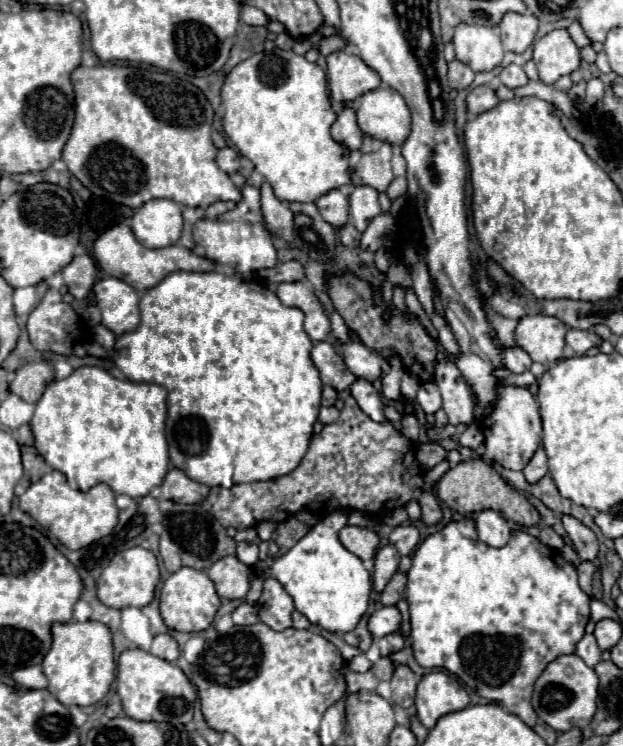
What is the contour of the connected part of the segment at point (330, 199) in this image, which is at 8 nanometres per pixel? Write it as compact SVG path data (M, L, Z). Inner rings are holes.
M330 190L316 200L318 212L334 228L342 228L348 222L348 198L340 190Z

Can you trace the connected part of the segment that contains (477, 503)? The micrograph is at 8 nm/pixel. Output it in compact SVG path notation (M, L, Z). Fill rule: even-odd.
M480 458L478 460L460 462L458 466L450 468L440 478L440 482L436 484L436 494L448 508L452 508L458 514L474 514L474 512L494 510L494 512L502 514L506 520L512 520L512 522L522 524L522 526L534 526L534 524L540 522L538 512L530 506L530 502L520 492L510 488L500 478L500 474L490 464L486 464Z

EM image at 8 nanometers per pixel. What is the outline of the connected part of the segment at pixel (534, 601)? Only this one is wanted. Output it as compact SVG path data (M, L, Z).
M464 518L460 522L450 522L446 524L442 530L430 534L412 554L412 568L408 570L408 584L406 584L406 600L410 604L410 638L412 638L412 650L414 650L414 658L420 666L424 668L446 668L450 674L454 674L456 678L460 678L468 688L478 690L478 694L486 700L492 702L502 702L504 708L510 714L516 714L524 724L534 726L538 716L532 712L530 706L530 694L532 694L532 684L536 682L536 676L540 676L540 672L558 656L562 654L572 654L578 640L584 636L584 628L590 620L590 598L580 590L578 586L578 576L576 576L576 568L568 562L562 560L558 550L552 548L544 548L534 536L526 534L526 532L512 532L510 542L504 548L492 548L486 546L482 542L478 542L476 538L476 526L470 518Z

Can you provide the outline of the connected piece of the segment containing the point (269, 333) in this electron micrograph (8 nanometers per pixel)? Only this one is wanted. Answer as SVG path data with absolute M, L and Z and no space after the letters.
M174 272L166 276L158 286L146 290L140 300L140 324L136 330L122 334L116 338L114 344L114 366L132 382L152 382L160 384L168 390L168 418L166 418L166 438L168 438L168 450L170 450L170 460L176 468L180 468L188 478L204 484L204 486L222 486L222 488L232 488L234 484L242 482L266 482L274 480L278 476L284 476L292 472L302 456L308 450L310 436L312 436L312 426L318 420L318 410L320 410L320 396L322 396L322 382L318 376L316 366L310 360L310 350L312 350L312 340L304 332L304 314L298 308L288 308L284 306L278 296L264 288L262 284L236 278L236 276L226 276L220 272Z

